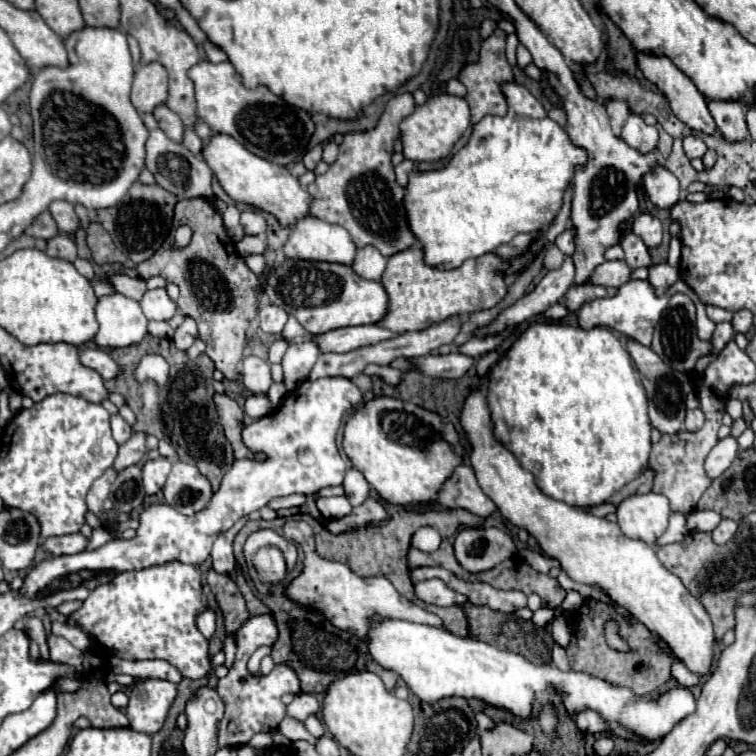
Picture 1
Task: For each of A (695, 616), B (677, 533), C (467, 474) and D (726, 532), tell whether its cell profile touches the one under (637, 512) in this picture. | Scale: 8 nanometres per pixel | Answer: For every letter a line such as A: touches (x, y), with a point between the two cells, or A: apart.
A: touches (632, 538)
B: touches (664, 531)
C: apart
D: apart

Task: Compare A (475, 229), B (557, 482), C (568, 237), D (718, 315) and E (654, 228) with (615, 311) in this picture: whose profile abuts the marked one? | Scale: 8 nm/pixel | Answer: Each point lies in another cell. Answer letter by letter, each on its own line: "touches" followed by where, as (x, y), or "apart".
A: apart
B: touches (597, 326)
C: apart
D: touches (708, 315)
E: apart

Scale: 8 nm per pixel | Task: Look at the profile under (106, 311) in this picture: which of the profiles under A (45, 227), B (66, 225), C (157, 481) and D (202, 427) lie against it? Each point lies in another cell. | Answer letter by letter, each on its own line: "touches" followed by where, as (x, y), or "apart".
A: apart
B: apart
C: apart
D: touches (129, 344)

